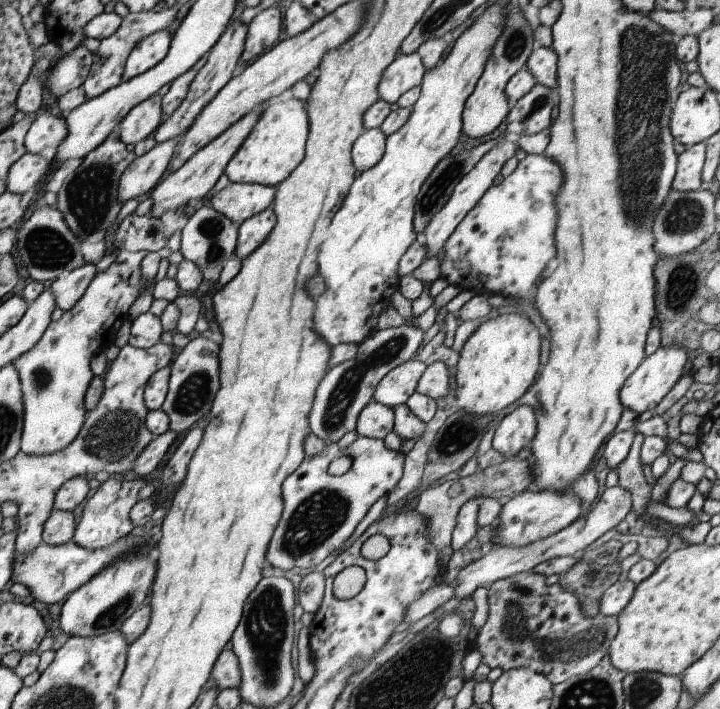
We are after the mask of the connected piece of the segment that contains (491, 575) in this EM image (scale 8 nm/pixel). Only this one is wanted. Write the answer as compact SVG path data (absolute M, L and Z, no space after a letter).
M616 485L606 488L594 508L589 508L587 514L579 516L573 520L569 526L543 538L525 544L525 546L501 546L491 548L487 554L478 560L465 565L457 573L457 584L453 588L453 598L461 600L471 596L477 587L488 586L497 579L503 579L511 575L527 572L535 565L549 560L550 558L578 555L578 553L588 547L596 538L605 534L608 530L615 529L617 525L627 516L627 512L632 508L631 494L621 486Z

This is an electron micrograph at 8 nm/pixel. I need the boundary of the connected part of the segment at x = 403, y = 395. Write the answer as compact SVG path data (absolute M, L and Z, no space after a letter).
M413 358L395 366L381 378L373 390L371 400L389 407L403 405L415 392L417 380L423 374L425 367L423 362L417 362Z

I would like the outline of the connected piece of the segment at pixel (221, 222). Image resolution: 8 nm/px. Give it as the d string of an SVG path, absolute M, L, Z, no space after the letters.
M210 206L198 208L189 216L179 234L179 250L183 259L193 262L200 270L203 268L221 268L234 254L235 244L237 244L237 229L238 224L215 212Z

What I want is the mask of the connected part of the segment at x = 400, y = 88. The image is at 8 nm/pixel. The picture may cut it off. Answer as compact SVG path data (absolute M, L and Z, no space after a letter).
M417 52L398 54L381 74L377 84L379 99L389 104L396 102L403 92L420 84L424 70Z

